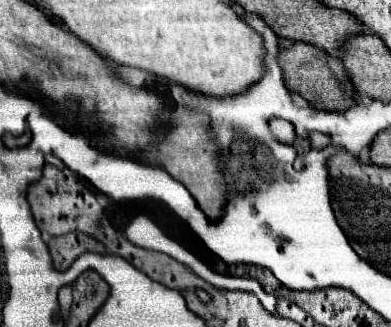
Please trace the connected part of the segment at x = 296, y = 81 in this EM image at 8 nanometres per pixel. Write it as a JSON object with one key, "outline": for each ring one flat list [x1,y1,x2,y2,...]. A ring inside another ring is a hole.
{"outline":[[295,41,287,49,281,47,279,49,279,67,283,71,283,79,287,83,287,89,299,93,301,97,305,97,317,109,343,111,349,105,353,105,353,101,357,97,355,89,353,89,353,83,349,81,341,59,335,57,335,55,325,53,323,49,319,49,311,43]]}

